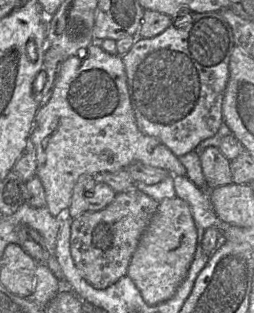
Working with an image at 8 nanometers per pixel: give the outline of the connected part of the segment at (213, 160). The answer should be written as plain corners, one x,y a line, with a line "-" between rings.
208,147
200,154
206,187
208,189
233,183
230,162
219,147

